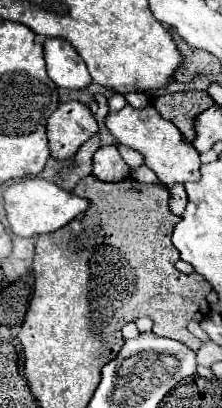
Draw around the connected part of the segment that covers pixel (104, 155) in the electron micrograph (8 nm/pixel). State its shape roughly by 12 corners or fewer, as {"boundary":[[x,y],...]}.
{"boundary":[[116,145],[100,147],[94,153],[94,177],[122,181],[130,167]]}

